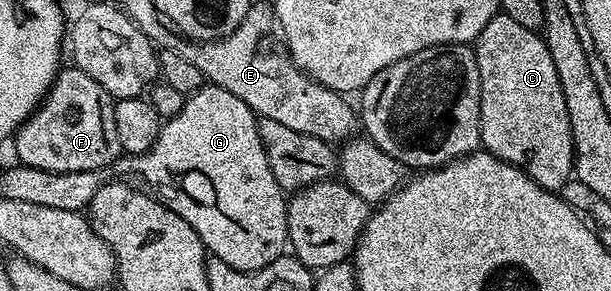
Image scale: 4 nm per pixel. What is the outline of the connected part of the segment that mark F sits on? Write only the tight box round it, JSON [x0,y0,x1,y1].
[16,67,122,173]

